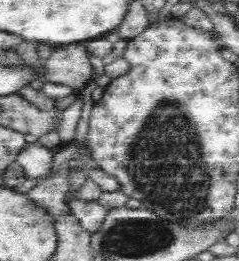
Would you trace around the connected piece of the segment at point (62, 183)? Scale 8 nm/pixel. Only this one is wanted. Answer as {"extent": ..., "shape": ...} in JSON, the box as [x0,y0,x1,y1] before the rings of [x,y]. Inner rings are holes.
{"extent":[26,168,70,219],"shape":[[[62,168],[56,175],[45,179],[26,193],[29,200],[46,210],[54,219],[70,214],[69,205],[66,203],[70,188],[67,174],[68,169]]]}

